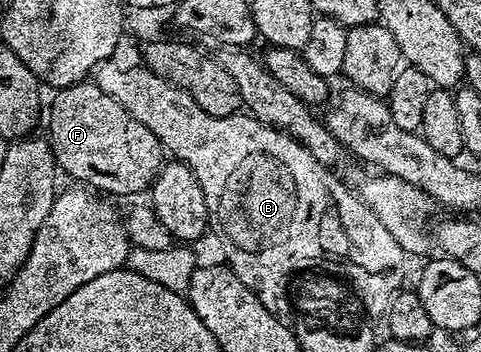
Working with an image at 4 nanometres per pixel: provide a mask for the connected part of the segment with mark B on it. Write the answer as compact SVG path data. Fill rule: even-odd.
M115 63L99 64L94 70L93 82L125 111L133 114L141 126L149 126L149 130L153 130L159 139L164 153L171 155L172 152L178 163L193 170L201 186L201 194L205 194L210 235L215 235L223 247L222 259L237 274L237 278L241 278L241 282L255 292L269 314L282 321L288 319L287 286L296 274L307 274L312 270L349 282L368 317L386 314L392 298L401 288L399 267L405 259L403 247L397 238L393 238L393 234L389 234L389 230L385 230L381 218L372 216L371 209L356 193L354 196L339 184L328 165L317 163L313 154L309 154L307 148L286 132L270 128L250 114L225 118L207 116L201 106L189 98L189 94L157 78L153 70L145 66L122 68Z

